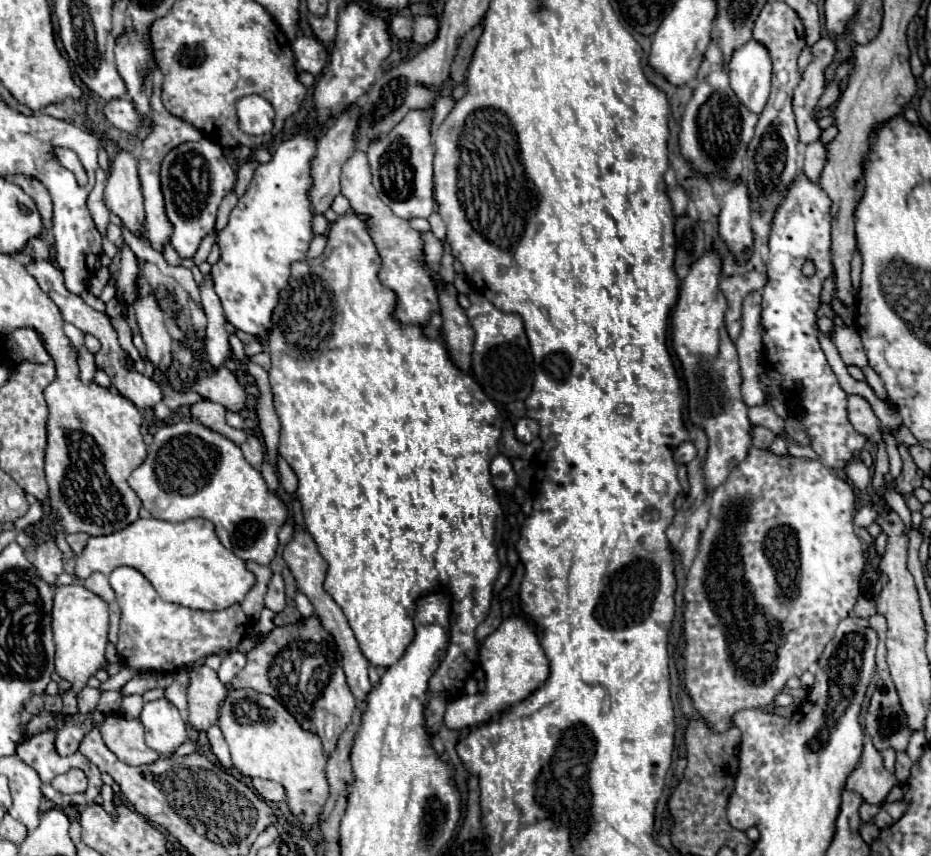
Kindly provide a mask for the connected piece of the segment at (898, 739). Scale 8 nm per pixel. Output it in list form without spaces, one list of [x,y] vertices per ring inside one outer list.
[[[879,612],[873,614],[869,618],[869,624],[873,630],[877,630],[879,634],[879,646],[877,646],[877,686],[875,686],[875,692],[873,692],[873,698],[871,698],[871,704],[867,708],[867,716],[865,716],[865,730],[869,732],[869,736],[873,738],[873,744],[877,750],[885,750],[885,748],[895,748],[895,750],[905,750],[907,744],[909,744],[909,728],[905,724],[905,714],[899,706],[899,696],[897,696],[897,690],[891,682],[891,676],[889,676],[889,666],[887,666],[887,660],[885,660],[885,632],[887,632],[887,620],[885,616],[881,616]]]

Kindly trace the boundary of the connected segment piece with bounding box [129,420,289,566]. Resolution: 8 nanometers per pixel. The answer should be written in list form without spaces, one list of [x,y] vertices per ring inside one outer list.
[[[183,420],[171,426],[161,426],[153,444],[147,448],[147,460],[131,474],[131,488],[143,500],[143,506],[159,520],[183,522],[187,516],[203,516],[215,524],[221,544],[243,560],[255,560],[257,564],[269,564],[277,550],[277,532],[287,522],[289,510],[285,502],[267,488],[261,472],[255,470],[245,458],[241,448],[227,436],[203,426],[195,420]]]

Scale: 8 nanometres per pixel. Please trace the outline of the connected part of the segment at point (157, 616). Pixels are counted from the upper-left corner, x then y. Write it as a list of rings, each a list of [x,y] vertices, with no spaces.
[[[131,566],[115,568],[109,574],[109,584],[121,608],[117,652],[125,662],[125,666],[129,668],[175,672],[179,668],[195,664],[203,656],[211,656],[211,654],[224,656],[228,651],[236,649],[246,634],[247,626],[250,625],[250,618],[243,614],[239,604],[227,610],[199,612],[199,610],[189,610],[185,606],[163,602],[155,594],[151,582]]]

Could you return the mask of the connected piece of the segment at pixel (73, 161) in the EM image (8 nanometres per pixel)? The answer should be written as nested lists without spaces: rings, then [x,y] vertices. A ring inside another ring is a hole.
[[[61,148],[61,150],[57,150],[55,154],[57,154],[59,162],[61,162],[65,168],[69,168],[69,170],[77,176],[79,184],[87,184],[87,174],[85,174],[85,170],[83,170],[83,166],[81,166],[81,162],[79,162],[79,158],[77,158],[75,152]]]

